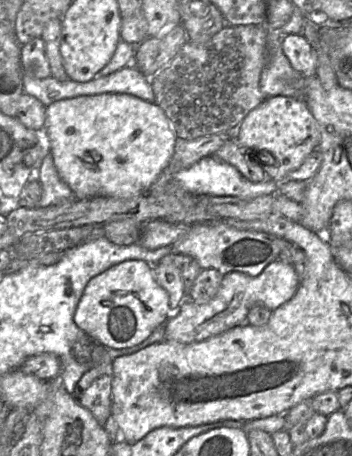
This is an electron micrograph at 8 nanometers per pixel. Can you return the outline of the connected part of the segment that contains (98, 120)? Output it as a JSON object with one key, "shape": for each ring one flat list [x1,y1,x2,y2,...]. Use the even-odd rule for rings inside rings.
{"shape":[[103,93,91,96,80,96,52,103,46,107,44,129,46,130,49,138,50,153,53,157,53,162,58,175,60,179,69,186,74,194,74,197,78,200,97,197,131,199,146,194,150,187,156,182,156,180,169,165,177,141,177,136,169,119,157,104,146,102,129,94,119,93]]}

